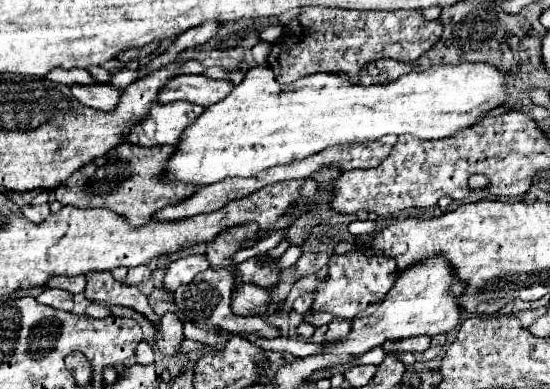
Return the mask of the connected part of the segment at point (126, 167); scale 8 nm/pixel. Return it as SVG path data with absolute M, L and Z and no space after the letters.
M122 142L116 148L112 148L108 154L76 170L62 184L62 188L56 190L56 200L62 206L72 204L78 208L106 208L130 220L130 224L134 226L146 224L156 210L196 192L196 188L190 188L190 184L174 184L174 182L166 184L166 180L162 180L162 164L170 158L170 152L174 152L174 146L146 148Z

